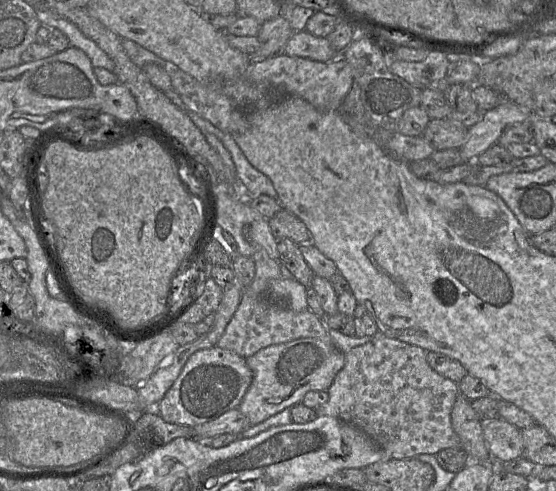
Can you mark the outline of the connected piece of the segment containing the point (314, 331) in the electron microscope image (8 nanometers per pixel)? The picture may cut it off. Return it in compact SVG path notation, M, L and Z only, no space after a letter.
M264 249L255 252L252 258L255 263L253 281L243 290L241 301L216 346L247 358L262 348L298 338L329 340L323 319L309 309L296 313L284 300L270 293L270 280L282 278L278 263L270 258Z

